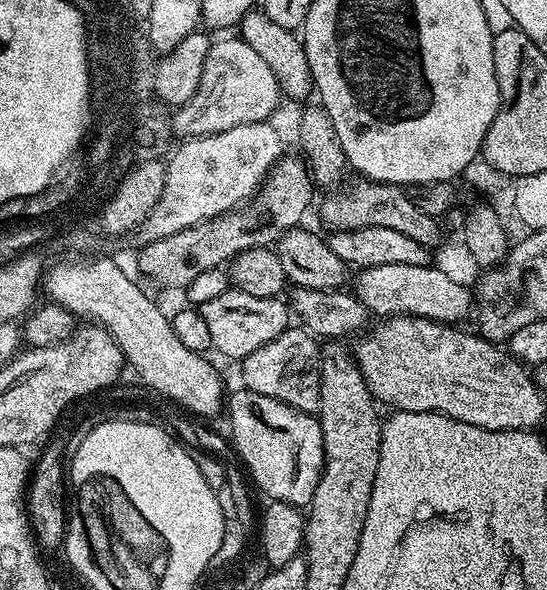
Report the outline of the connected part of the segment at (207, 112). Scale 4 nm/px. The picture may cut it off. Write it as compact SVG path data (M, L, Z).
M241 37L234 38L216 38L212 42L197 93L174 112L173 131L176 136L212 135L237 125L265 123L278 109L281 92L277 77L273 77L273 69L265 65L265 60L254 51L253 45Z

